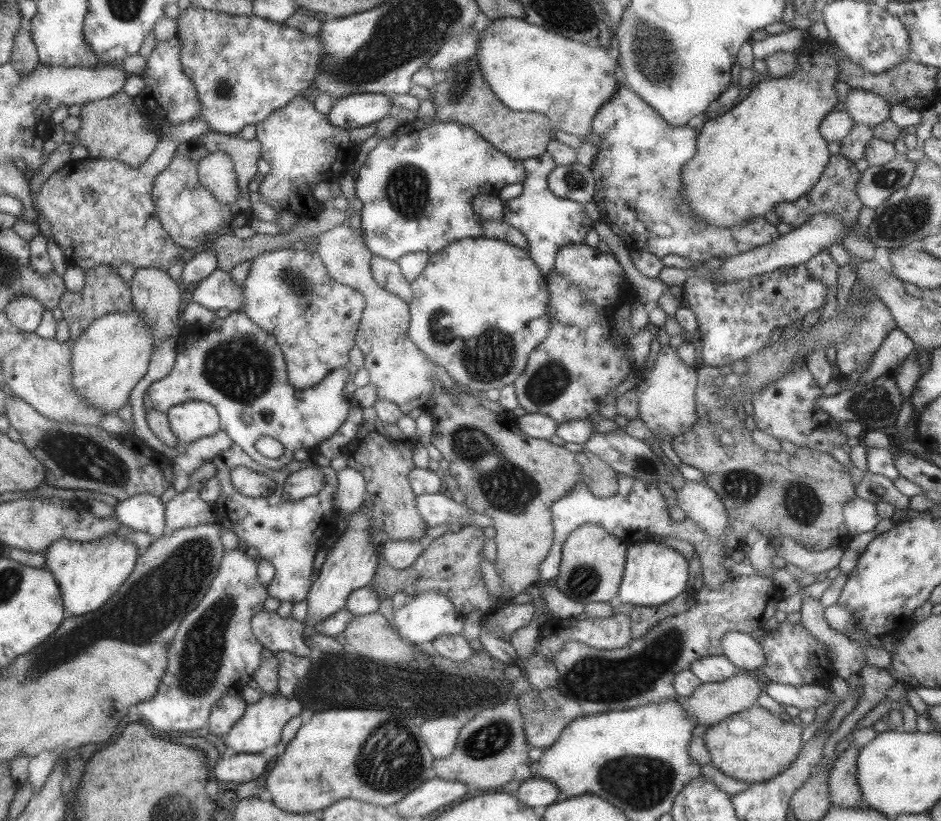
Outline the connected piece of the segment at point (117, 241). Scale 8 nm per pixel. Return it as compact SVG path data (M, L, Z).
M198 119L185 122L184 125L169 125L166 134L158 140L153 153L138 168L130 168L117 160L87 158L72 160L49 176L38 187L36 194L32 194L33 204L37 212L41 212L41 216L45 216L45 220L51 224L51 238L61 248L68 265L85 270L99 265L118 267L121 264L131 264L135 268L153 267L165 271L175 262L182 261L179 247L170 240L154 214L155 205L151 198L151 190L158 175L172 162L179 145L203 136L209 130L209 126Z

